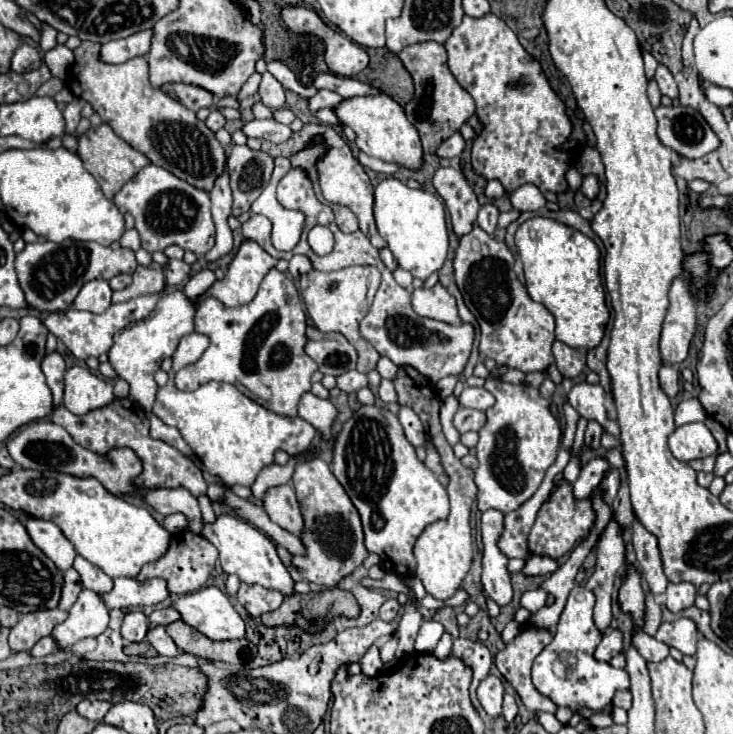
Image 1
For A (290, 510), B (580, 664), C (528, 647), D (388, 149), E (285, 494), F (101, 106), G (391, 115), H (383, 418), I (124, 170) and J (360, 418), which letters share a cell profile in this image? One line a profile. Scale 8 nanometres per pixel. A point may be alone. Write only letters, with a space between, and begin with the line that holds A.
A E
B
C
D G
F
H J
I

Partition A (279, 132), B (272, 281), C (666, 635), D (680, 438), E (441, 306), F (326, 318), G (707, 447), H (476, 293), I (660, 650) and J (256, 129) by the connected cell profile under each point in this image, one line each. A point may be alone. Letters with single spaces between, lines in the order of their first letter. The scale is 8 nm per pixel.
A J
B
C
D G
E
F
H
I

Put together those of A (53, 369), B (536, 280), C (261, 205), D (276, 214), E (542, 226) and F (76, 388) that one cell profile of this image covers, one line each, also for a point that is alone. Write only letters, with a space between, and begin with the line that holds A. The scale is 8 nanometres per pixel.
A
B E
C D
F

